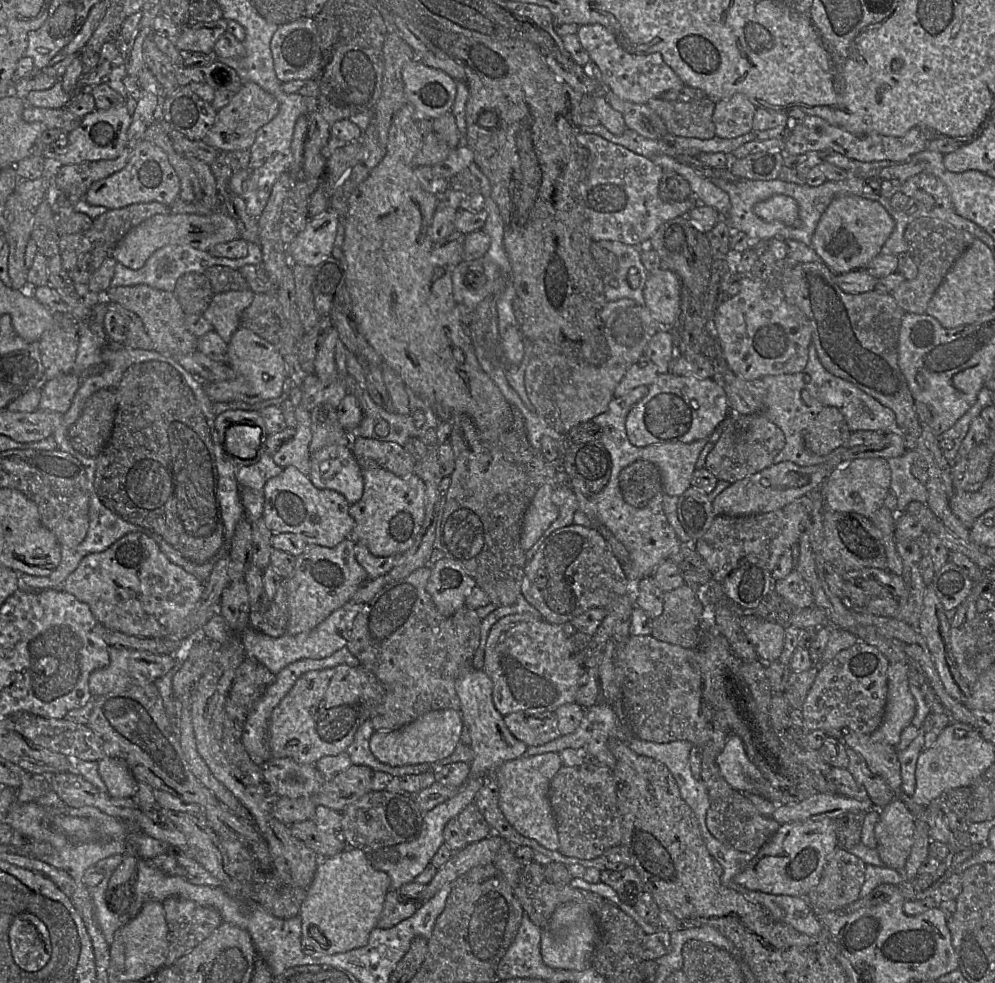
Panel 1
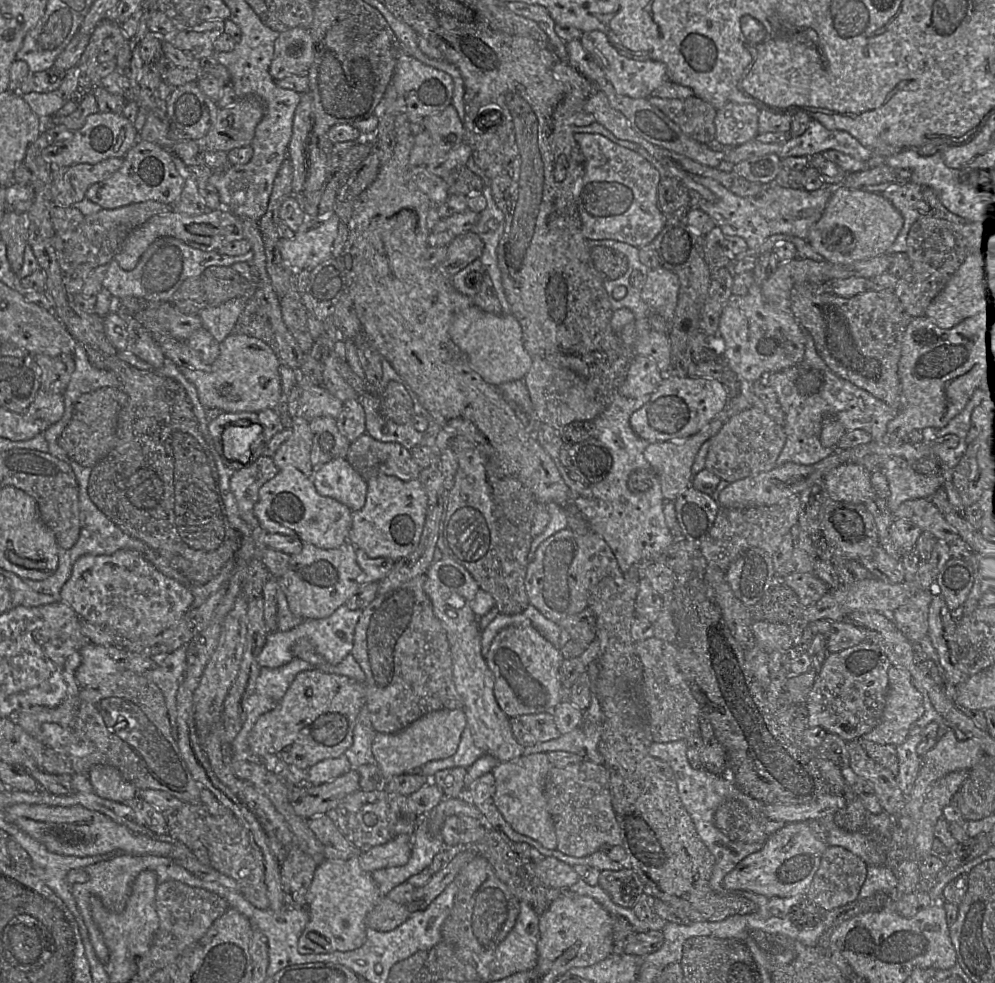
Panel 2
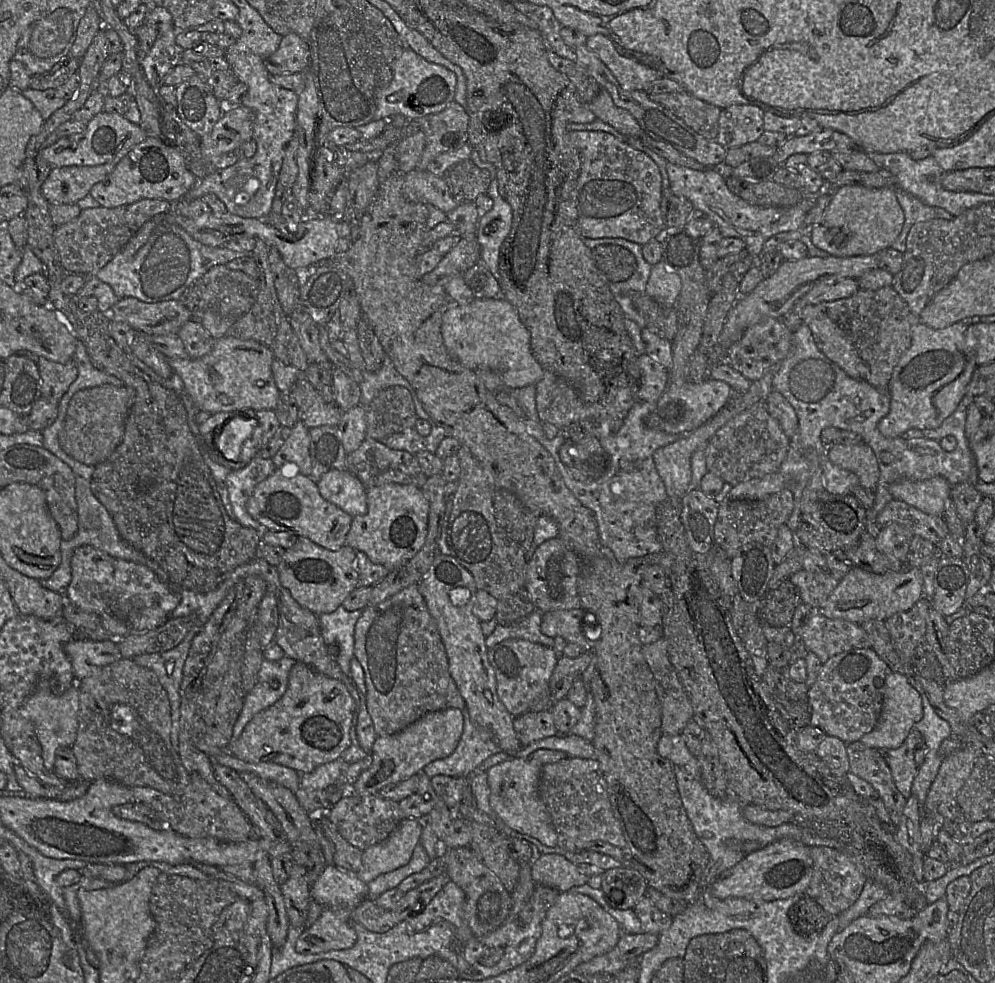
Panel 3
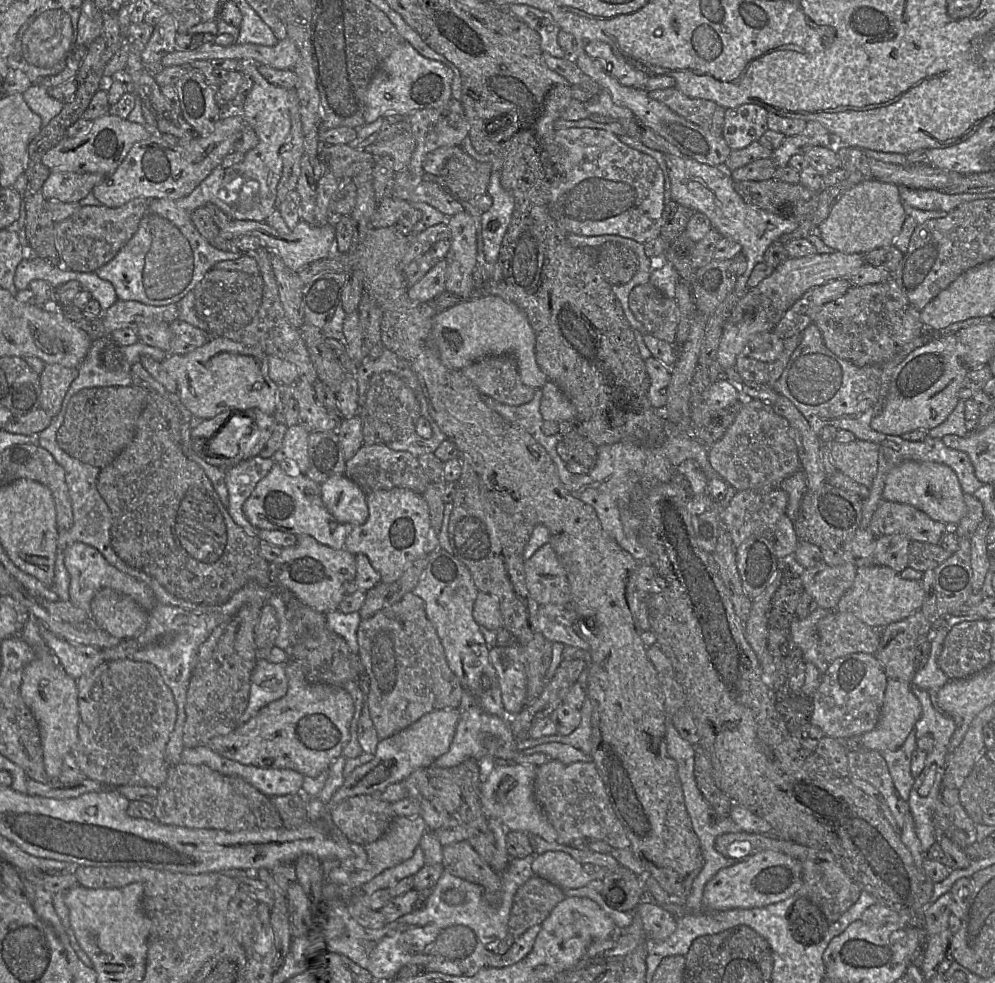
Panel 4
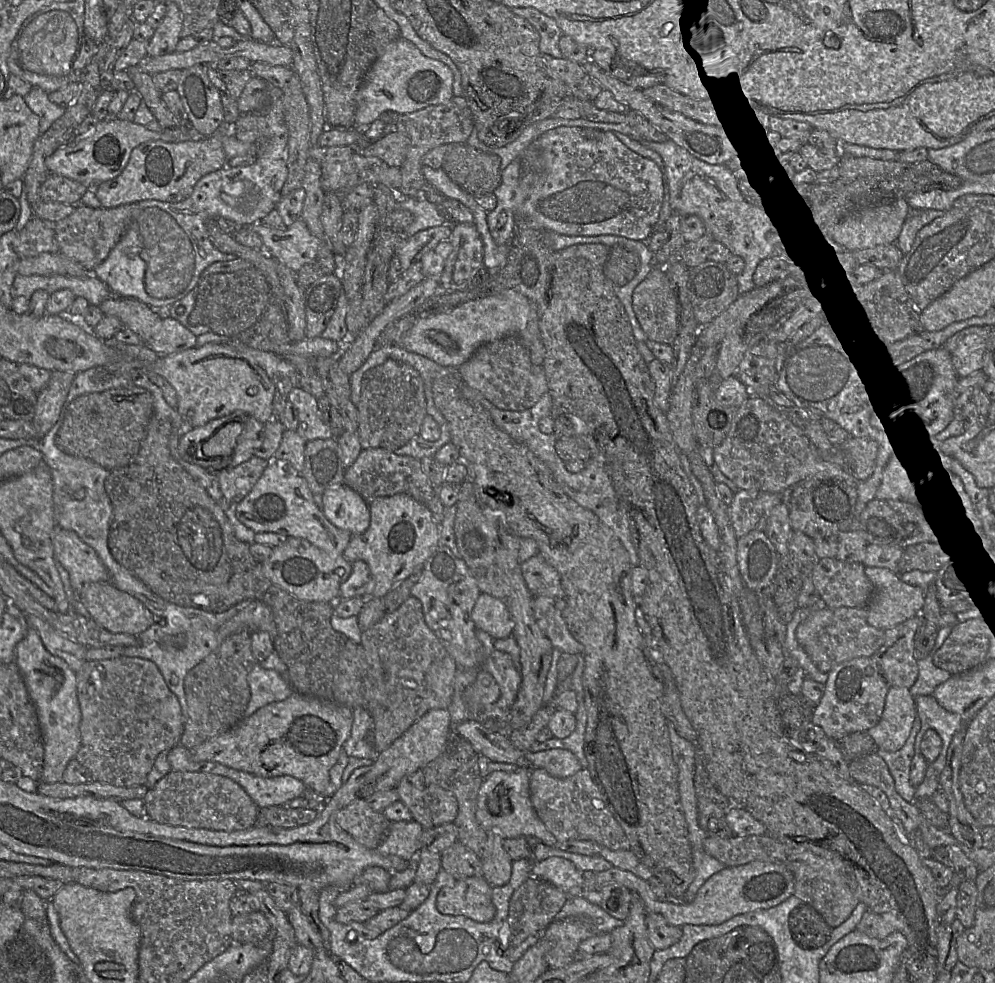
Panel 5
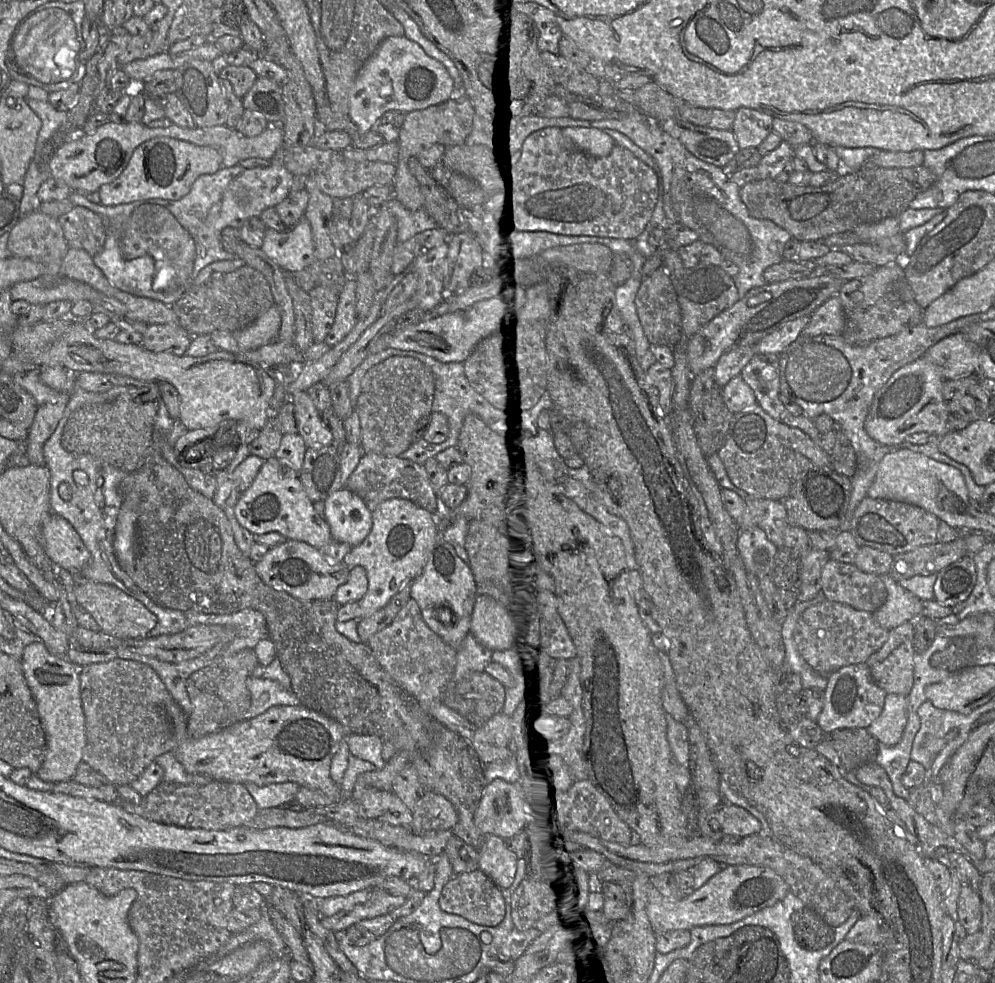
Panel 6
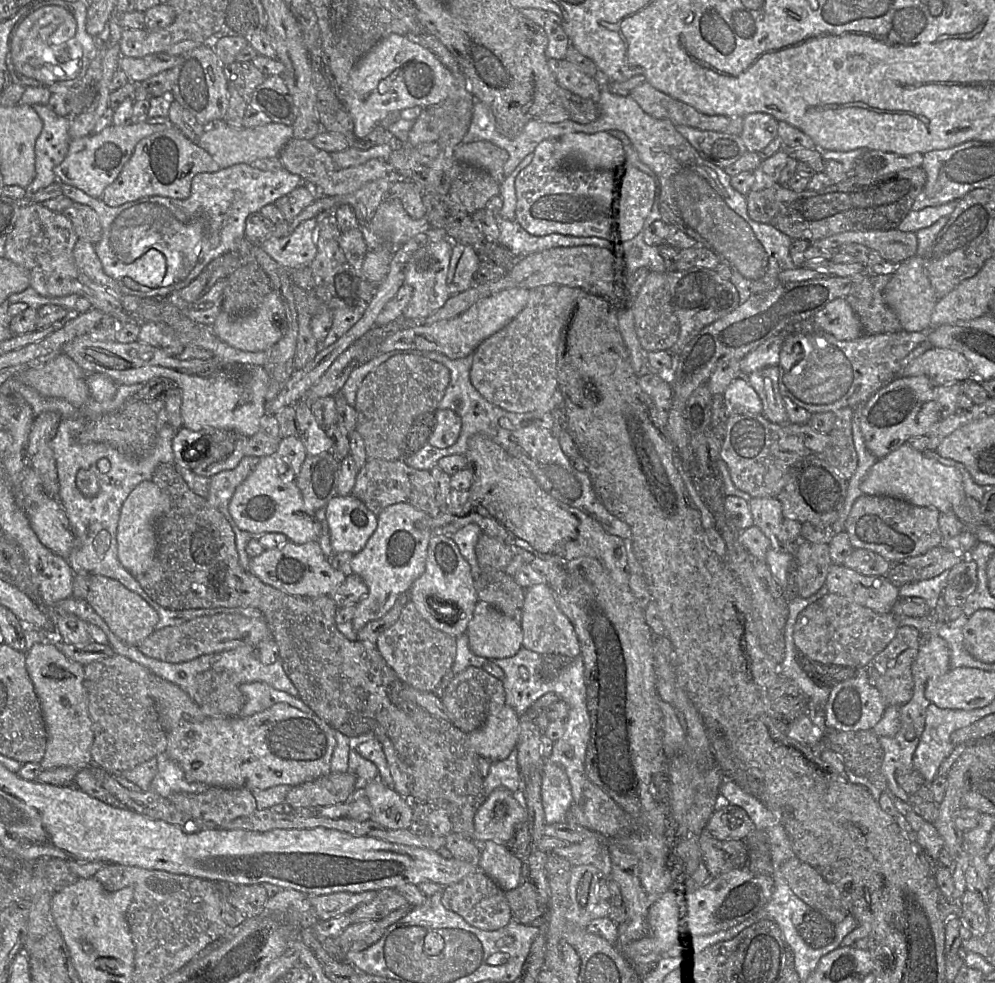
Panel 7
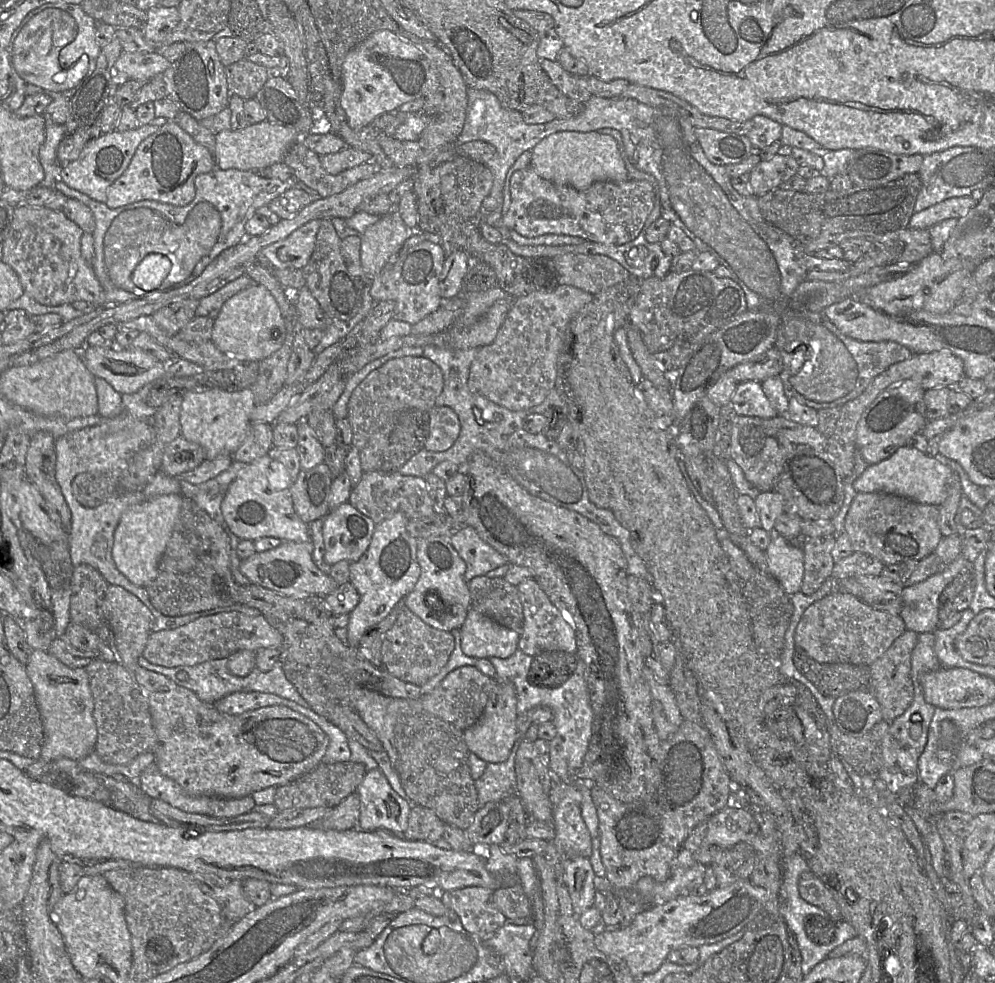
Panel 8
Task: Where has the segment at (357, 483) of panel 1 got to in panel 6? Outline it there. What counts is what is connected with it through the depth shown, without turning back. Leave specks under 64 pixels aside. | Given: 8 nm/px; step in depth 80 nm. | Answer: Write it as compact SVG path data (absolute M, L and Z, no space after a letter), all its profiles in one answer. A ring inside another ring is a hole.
M346 487L324 501L325 520L334 540L355 547L363 542L372 528L372 512L365 502Z

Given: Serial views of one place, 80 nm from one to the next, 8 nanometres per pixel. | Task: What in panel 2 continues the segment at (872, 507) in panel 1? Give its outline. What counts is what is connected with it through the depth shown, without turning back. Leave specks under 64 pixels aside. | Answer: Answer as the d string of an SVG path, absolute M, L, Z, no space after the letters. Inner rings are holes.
M846 462L829 470L822 479L828 498L864 504L870 497L875 497L870 477L871 471L863 464Z

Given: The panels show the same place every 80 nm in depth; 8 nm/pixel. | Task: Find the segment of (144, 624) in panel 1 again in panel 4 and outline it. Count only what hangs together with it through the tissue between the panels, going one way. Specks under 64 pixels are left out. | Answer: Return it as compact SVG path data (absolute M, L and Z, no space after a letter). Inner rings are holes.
M80 542L70 545L64 553L64 565L70 576L69 601L87 613L90 613L91 600L95 594L104 588L110 588L132 598L147 613L150 613L156 606L155 595L148 585L120 572L110 565L102 554L92 546Z

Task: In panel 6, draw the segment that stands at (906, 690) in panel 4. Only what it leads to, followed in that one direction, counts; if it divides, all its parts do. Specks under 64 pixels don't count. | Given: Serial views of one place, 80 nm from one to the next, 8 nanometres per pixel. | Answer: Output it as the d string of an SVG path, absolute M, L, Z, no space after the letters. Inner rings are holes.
M887 694L880 716L866 729L879 743L896 745L908 720L907 696Z

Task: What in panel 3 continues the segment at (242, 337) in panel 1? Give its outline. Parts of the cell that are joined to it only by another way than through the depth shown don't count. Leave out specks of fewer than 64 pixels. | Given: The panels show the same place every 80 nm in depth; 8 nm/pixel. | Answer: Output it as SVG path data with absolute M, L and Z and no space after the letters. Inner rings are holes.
M225 335L215 340L212 350L205 356L168 359L168 364L182 379L185 392L198 410L215 414L246 409L275 411L280 391L271 369L274 359L272 350L257 341Z

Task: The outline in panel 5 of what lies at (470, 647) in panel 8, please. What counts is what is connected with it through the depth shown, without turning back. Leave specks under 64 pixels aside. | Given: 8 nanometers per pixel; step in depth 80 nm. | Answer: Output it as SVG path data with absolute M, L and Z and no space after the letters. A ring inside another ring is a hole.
M480 593L472 610L477 629L488 633L494 640L512 635L514 622L506 604L489 594Z

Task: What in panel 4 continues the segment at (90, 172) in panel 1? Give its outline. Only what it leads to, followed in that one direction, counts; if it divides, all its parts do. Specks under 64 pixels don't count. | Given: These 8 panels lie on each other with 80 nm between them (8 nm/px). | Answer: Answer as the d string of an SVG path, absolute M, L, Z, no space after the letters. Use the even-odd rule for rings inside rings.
M51 171L42 186L42 194L47 201L79 203L105 178L98 173Z

